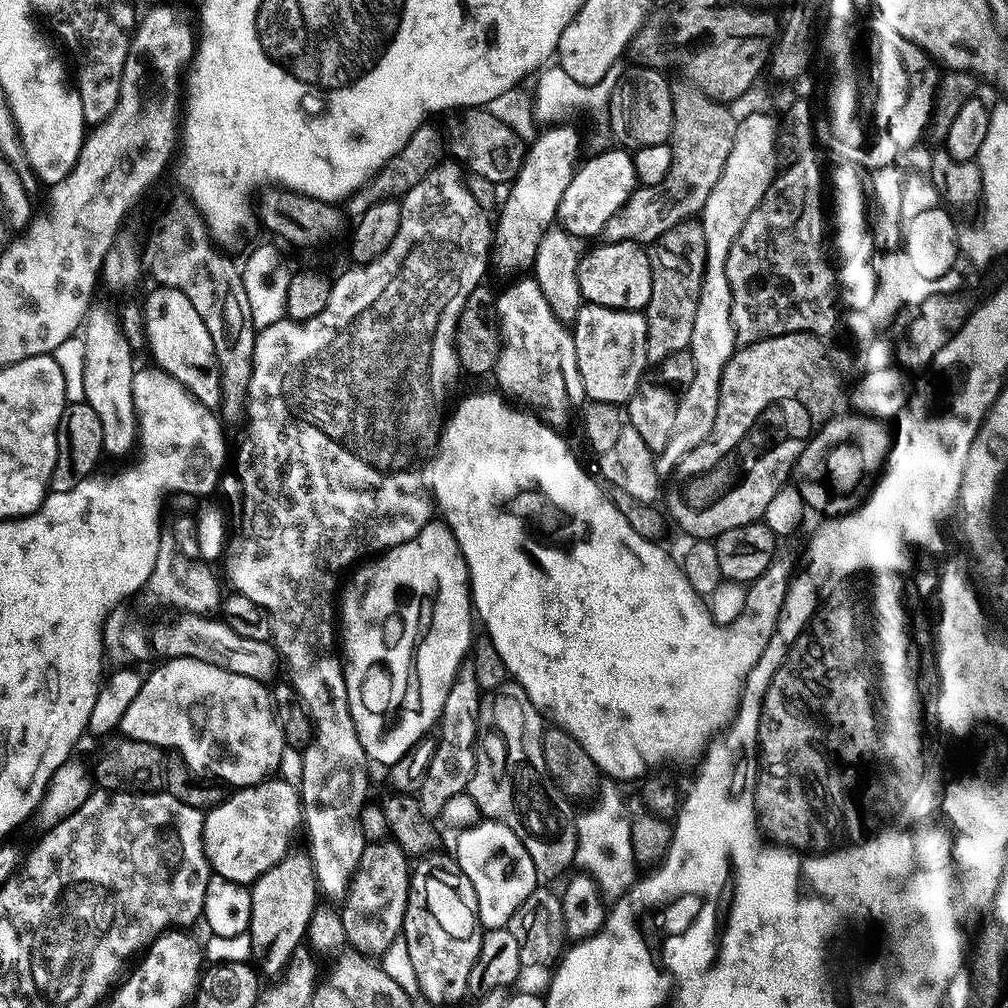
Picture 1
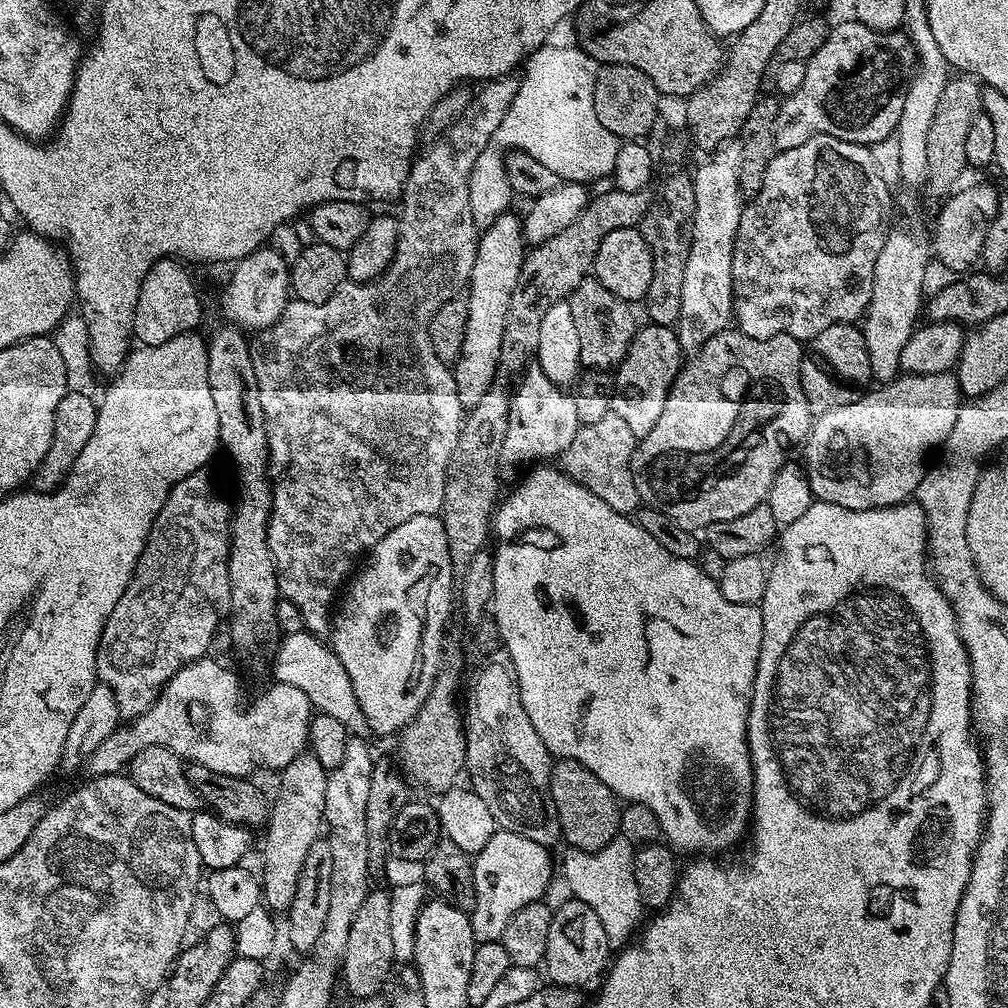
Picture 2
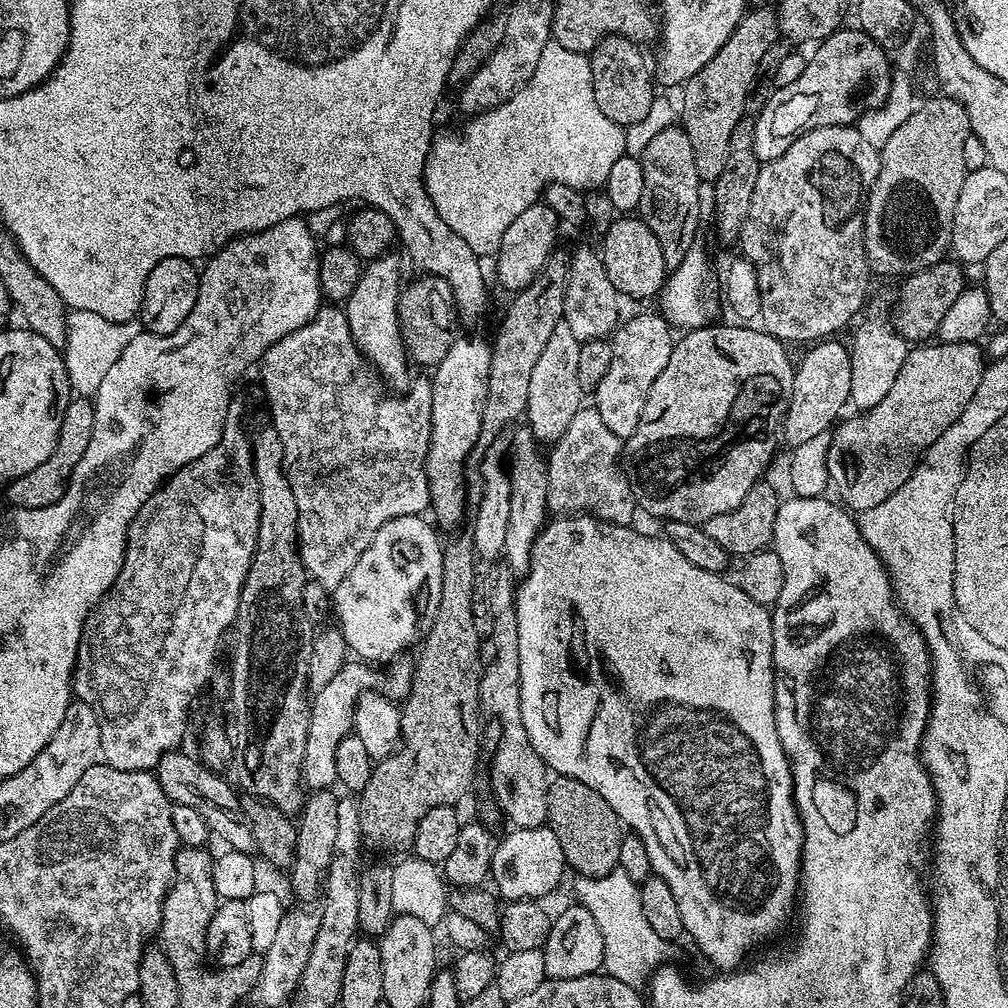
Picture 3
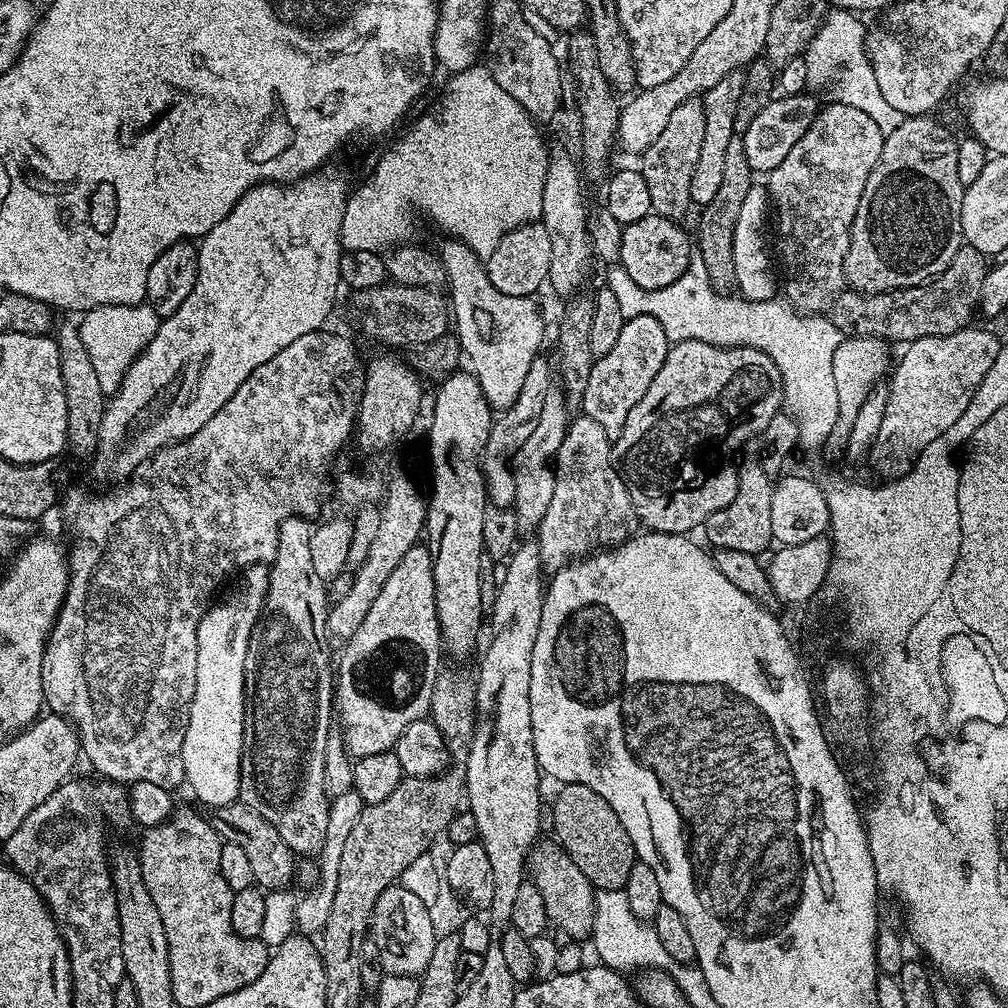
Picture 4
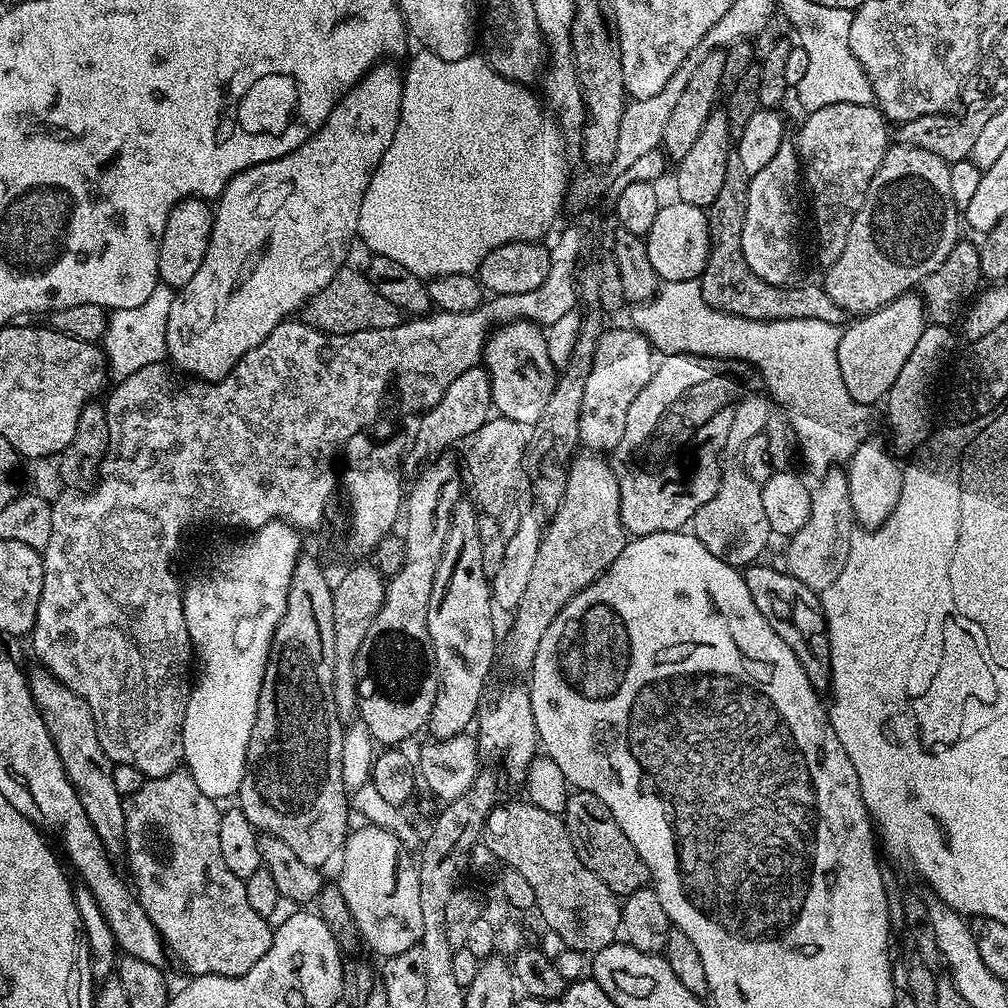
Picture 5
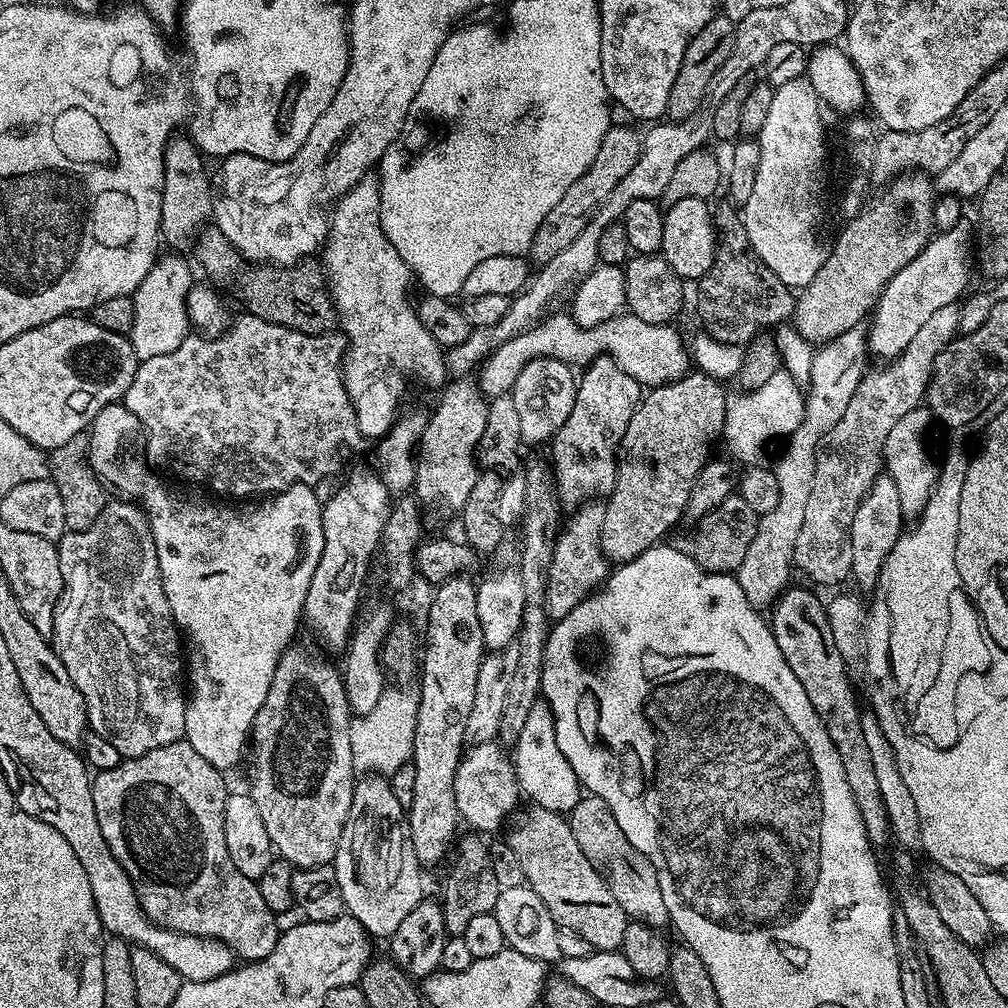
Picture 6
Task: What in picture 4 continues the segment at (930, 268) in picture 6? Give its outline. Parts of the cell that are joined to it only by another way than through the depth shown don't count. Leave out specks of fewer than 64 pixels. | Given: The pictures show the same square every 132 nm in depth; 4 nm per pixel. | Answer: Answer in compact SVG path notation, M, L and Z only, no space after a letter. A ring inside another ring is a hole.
M852 336L845 337L834 351L832 369L834 386L837 387L839 414L822 449L823 455L826 454L830 459L843 459L859 407L865 402L870 390L887 375L892 362L888 348L890 348L889 343L882 339L874 339L873 336Z

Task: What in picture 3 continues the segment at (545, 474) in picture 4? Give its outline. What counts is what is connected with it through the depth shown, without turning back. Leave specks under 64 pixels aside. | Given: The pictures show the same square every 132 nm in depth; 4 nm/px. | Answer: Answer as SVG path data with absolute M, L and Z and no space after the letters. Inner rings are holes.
M563 322L557 324L553 334L547 339L534 370L531 371L526 420L532 423L530 431L537 441L561 440L566 434L566 428L574 419L574 414L578 414L582 407L583 400L580 399L585 398L586 391L578 382L578 350L581 343L578 338L574 338L570 326Z

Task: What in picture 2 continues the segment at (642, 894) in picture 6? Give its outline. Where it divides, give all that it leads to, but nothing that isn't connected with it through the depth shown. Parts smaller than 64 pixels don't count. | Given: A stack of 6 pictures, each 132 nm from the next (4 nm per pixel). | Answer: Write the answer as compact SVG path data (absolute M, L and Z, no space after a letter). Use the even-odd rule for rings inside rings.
M557 759L552 765L549 786L561 822L564 844L580 848L583 852L597 852L611 840L617 839L622 809L618 797L612 793L610 786L606 786L606 782L602 782L602 778L586 770L582 762Z

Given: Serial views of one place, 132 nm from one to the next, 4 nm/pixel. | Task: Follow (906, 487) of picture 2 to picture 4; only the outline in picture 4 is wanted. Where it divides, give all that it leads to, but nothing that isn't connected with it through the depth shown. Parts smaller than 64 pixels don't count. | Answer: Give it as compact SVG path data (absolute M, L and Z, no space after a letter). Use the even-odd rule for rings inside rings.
M969 326L960 328L954 334L918 338L895 361L887 381L886 418L878 426L878 434L872 443L870 465L885 481L902 478L916 465L917 458L954 422L958 422L962 410L970 406L970 398L978 390L982 378L994 366L1002 343L992 332L984 328Z

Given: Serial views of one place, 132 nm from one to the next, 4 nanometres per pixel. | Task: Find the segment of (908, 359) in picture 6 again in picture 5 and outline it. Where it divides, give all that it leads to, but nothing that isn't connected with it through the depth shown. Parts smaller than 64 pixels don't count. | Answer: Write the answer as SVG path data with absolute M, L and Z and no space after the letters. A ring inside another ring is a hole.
M843 471L827 472L817 484L820 485L812 492L810 518L806 518L806 526L802 526L802 530L798 530L787 541L786 571L818 594L826 590L826 586L831 586L838 574L842 574L842 566L846 566L846 554L850 554L850 538L857 522L850 506L848 477Z

